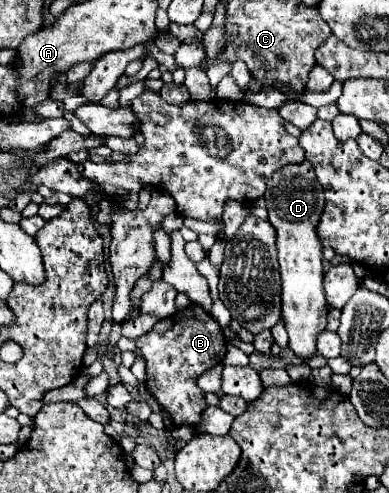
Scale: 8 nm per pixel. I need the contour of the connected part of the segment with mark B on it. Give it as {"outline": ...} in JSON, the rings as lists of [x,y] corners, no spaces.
{"outline":[[[191,303],[181,315],[159,321],[149,333],[137,339],[137,349],[143,353],[147,361],[147,377],[145,385],[161,405],[161,409],[173,419],[175,427],[191,425],[195,427],[201,421],[203,411],[209,407],[205,403],[205,391],[197,385],[197,379],[207,369],[223,363],[227,353],[225,335],[211,313],[207,313],[201,305]]]}

